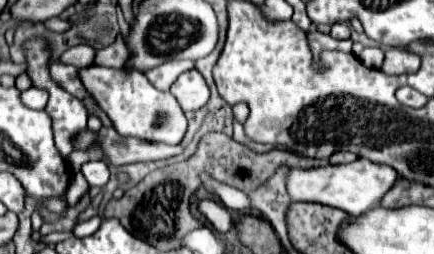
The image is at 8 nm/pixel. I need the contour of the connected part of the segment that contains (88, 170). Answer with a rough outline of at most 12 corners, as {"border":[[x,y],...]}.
{"border":[[85,162],[81,174],[91,186],[105,186],[109,166]]}

